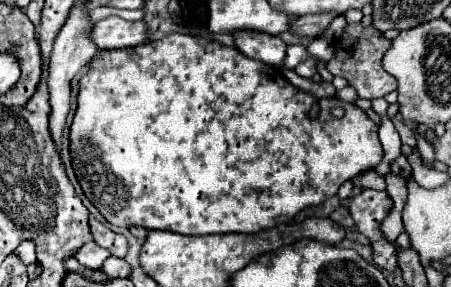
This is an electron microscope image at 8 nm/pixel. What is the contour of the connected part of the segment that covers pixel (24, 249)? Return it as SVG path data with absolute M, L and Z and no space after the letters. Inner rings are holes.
M22 241L16 251L18 251L20 259L22 259L26 265L36 263L36 243L34 243L34 241Z

